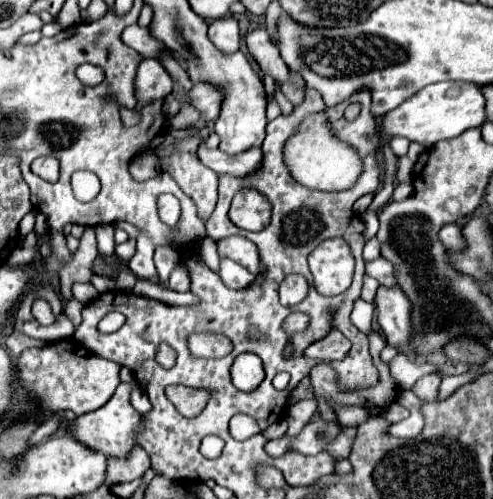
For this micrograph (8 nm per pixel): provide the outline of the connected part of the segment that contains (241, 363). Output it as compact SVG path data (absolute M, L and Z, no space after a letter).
M241 353L235 357L231 365L231 379L233 385L241 391L253 391L265 377L261 359L255 353Z

